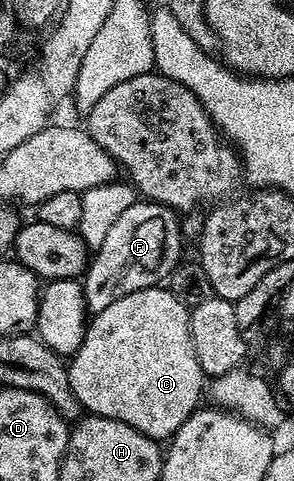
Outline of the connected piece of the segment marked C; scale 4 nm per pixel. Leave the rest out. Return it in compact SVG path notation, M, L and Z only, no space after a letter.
M162 285L128 293L97 312L89 320L84 341L69 360L68 370L72 393L87 412L124 421L149 439L169 440L204 399L204 376L190 336L190 312Z

